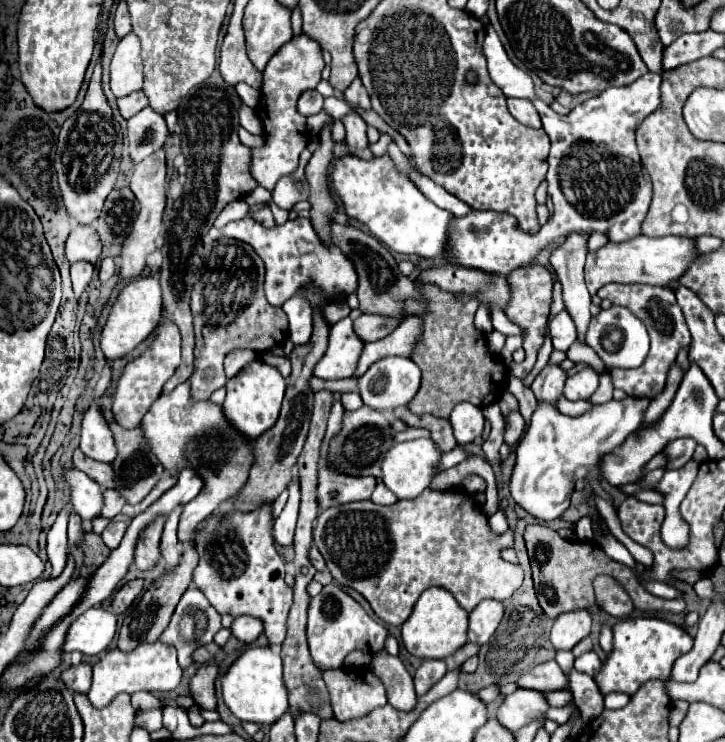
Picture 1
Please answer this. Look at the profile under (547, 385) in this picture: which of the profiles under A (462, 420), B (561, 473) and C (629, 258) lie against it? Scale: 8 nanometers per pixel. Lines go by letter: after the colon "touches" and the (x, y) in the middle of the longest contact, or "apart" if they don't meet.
A: apart
B: touches (548, 404)
C: apart

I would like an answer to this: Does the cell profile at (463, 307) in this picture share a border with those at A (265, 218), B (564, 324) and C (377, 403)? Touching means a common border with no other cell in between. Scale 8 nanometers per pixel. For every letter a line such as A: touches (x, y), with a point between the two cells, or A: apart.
A: apart
B: apart
C: touches (421, 380)

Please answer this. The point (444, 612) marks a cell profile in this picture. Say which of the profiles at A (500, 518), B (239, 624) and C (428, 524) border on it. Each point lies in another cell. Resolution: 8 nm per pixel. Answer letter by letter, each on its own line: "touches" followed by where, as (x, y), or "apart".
A: apart
B: apart
C: touches (439, 587)

